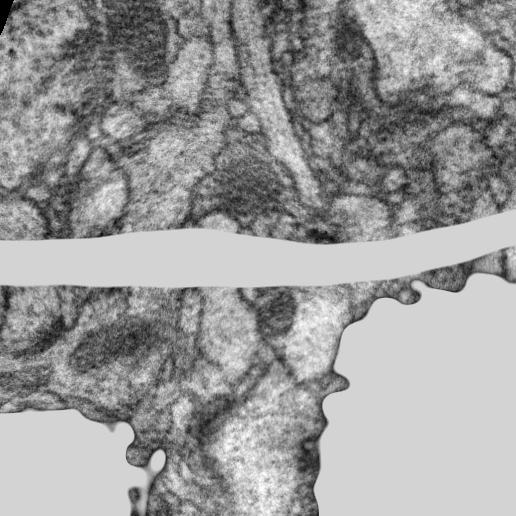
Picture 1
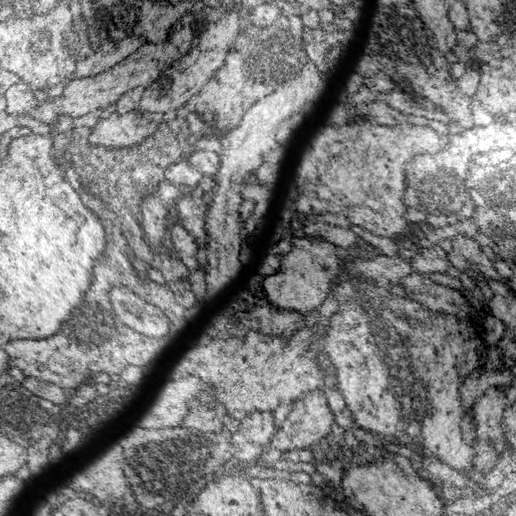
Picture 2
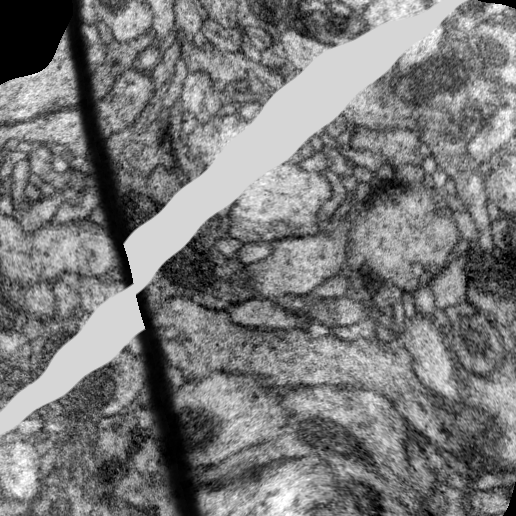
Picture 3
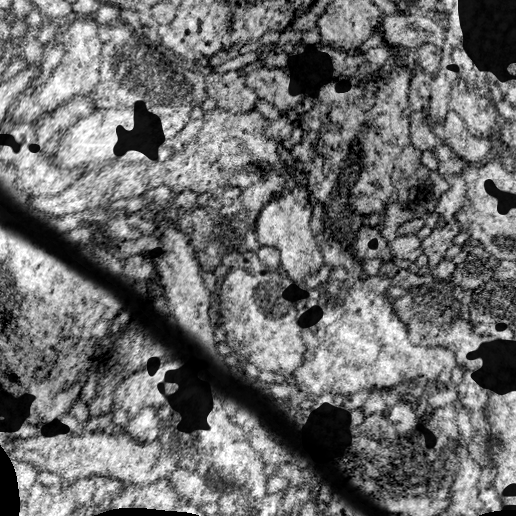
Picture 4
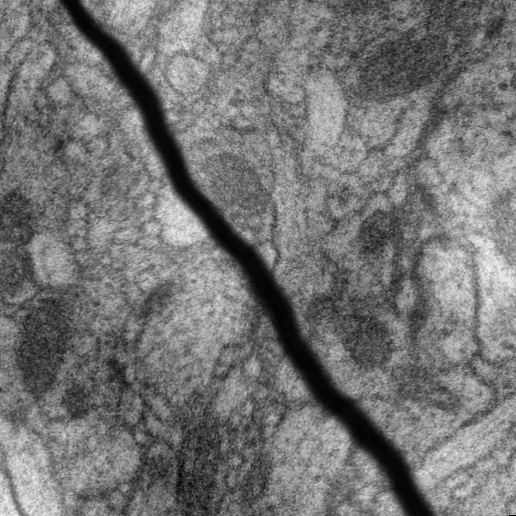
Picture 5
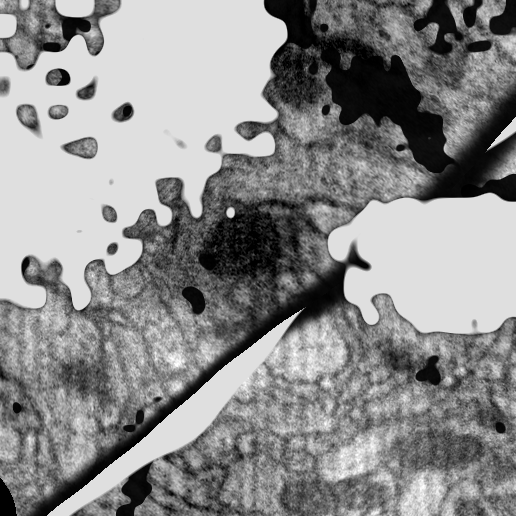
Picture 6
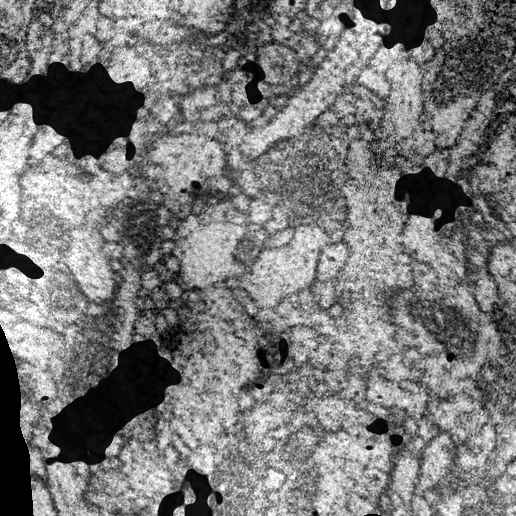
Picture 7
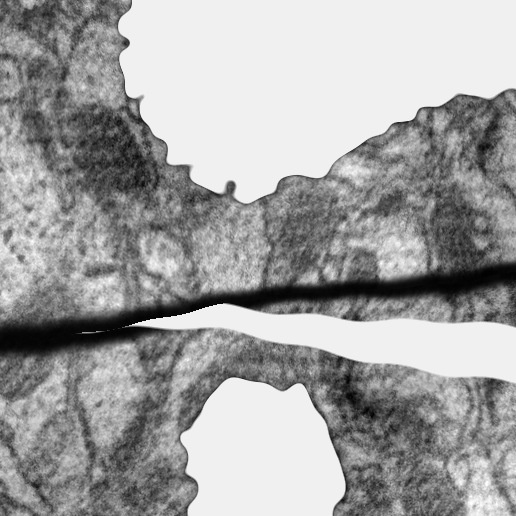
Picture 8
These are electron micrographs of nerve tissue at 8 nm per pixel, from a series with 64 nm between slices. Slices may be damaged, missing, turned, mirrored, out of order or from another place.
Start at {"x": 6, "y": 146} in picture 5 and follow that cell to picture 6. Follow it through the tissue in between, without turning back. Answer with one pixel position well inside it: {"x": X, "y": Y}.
{"x": 261, "y": 483}

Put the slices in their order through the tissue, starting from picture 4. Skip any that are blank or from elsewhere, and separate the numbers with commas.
4, 2, 8, 1, 7, 5, 6, 3

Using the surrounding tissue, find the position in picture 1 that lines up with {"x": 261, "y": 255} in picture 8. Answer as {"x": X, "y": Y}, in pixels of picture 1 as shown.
{"x": 202, "y": 167}

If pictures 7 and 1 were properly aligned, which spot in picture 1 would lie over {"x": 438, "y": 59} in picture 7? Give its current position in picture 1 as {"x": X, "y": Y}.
{"x": 170, "y": 30}

